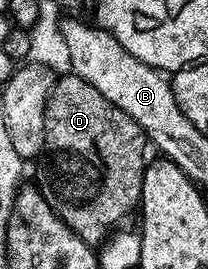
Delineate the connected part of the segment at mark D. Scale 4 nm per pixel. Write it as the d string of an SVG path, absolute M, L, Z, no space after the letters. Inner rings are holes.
M60 75L55 88L47 99L45 110L45 161L47 173L41 183L41 199L49 202L52 210L59 215L61 222L77 234L86 244L99 246L120 227L119 224L131 211L138 209L143 194L143 169L147 167L148 157L143 157L149 149L149 141L143 127L125 110L113 106L101 90L89 86L80 76Z

